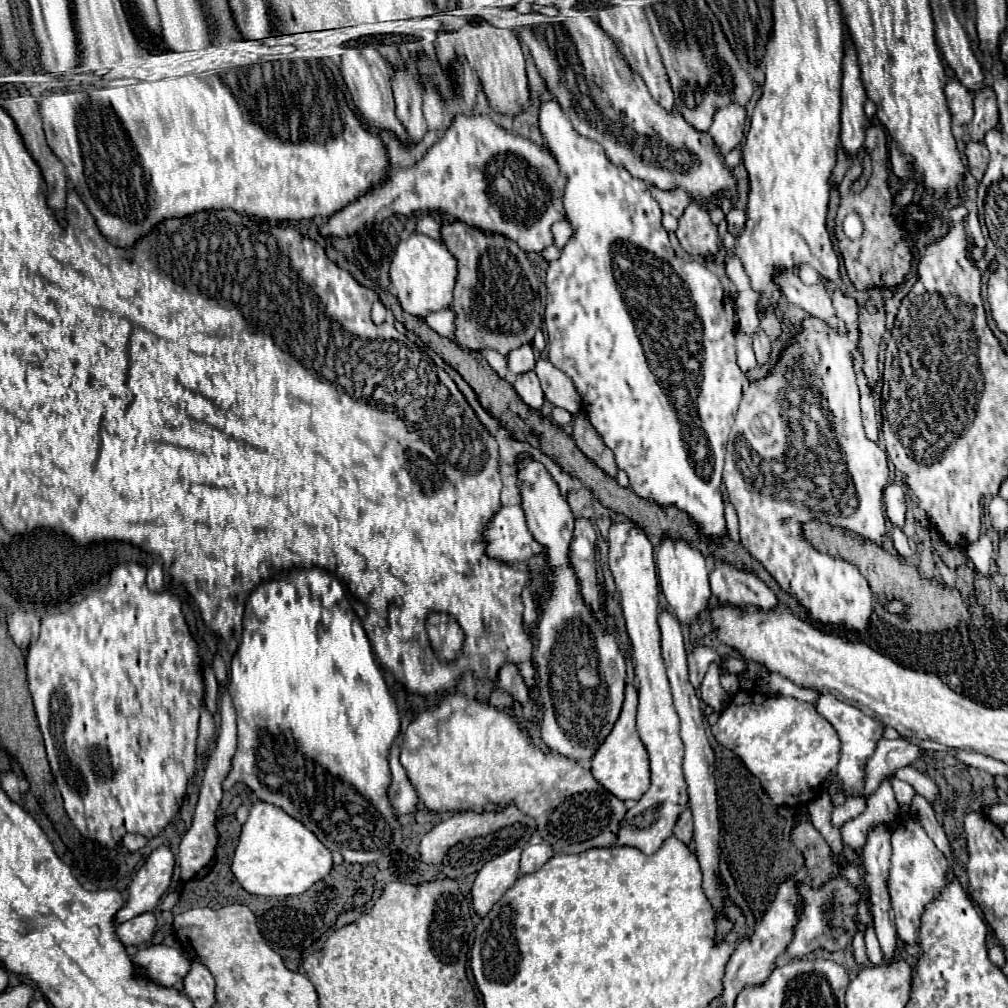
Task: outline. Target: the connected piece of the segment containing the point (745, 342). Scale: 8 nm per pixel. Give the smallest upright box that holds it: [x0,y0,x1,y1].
[736,333,756,367]

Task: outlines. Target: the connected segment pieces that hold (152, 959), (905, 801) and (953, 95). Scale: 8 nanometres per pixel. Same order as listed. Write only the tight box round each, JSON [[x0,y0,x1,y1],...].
[[134,945,190,987],[890,777,916,805],[944,79,974,125]]

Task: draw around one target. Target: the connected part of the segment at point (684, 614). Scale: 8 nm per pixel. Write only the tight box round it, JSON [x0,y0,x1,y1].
[656,539,712,627]

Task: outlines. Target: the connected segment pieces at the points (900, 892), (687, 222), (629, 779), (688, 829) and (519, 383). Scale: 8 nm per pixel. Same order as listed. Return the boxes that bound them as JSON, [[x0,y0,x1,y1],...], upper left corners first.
[[888,817,948,945],[676,201,720,257],[592,683,650,799],[674,809,692,845],[514,371,544,409]]

